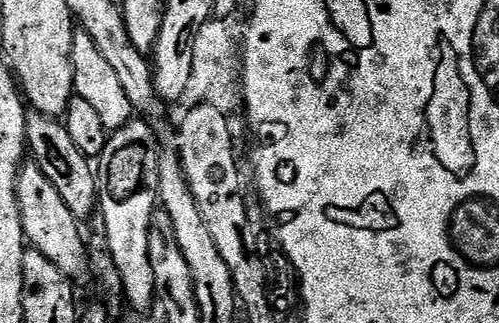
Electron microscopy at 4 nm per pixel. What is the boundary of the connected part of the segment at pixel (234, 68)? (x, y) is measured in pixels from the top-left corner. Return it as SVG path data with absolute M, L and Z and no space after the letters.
M213 17L203 23L192 42L194 62L191 65L190 85L179 101L179 108L184 111L198 106L210 105L219 112L230 115L238 107L238 51L234 49L234 35L225 18Z

